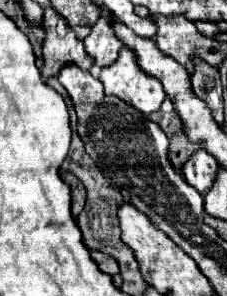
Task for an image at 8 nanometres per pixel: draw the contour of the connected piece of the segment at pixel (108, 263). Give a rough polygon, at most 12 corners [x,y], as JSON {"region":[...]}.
{"region":[[91,251],[95,263],[101,271],[109,275],[121,275],[115,257]]}

